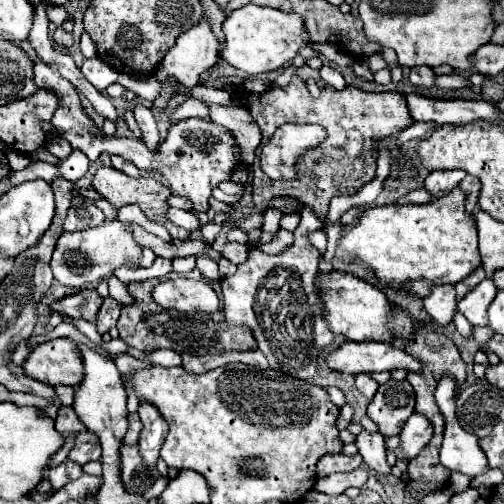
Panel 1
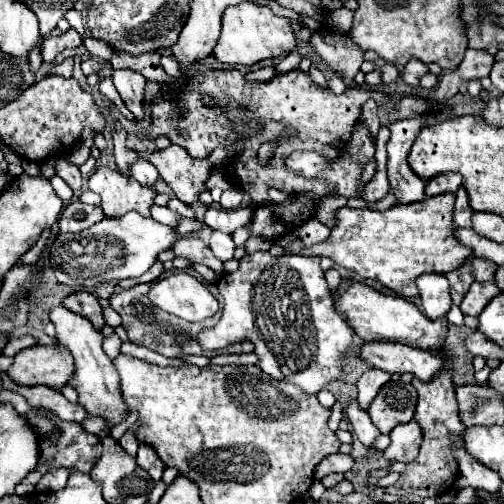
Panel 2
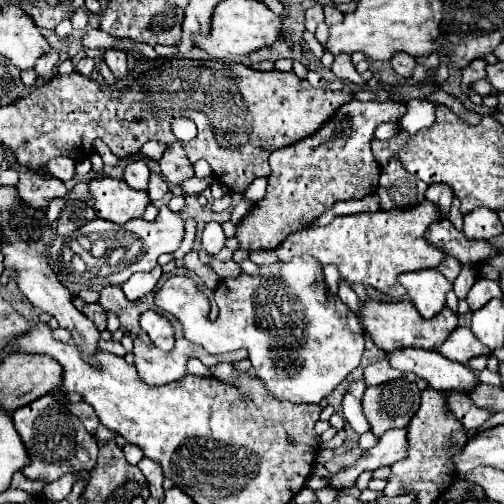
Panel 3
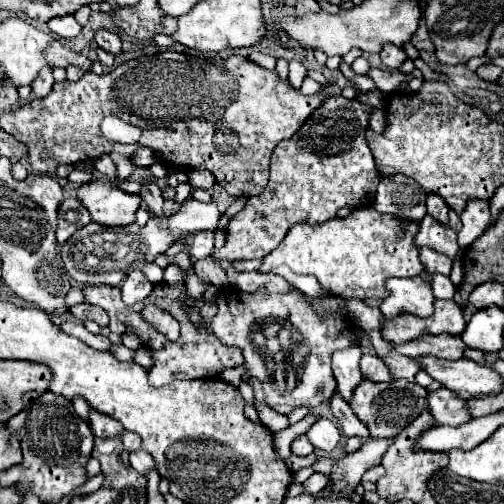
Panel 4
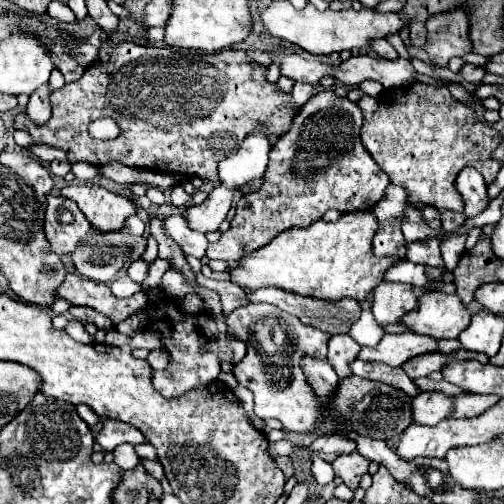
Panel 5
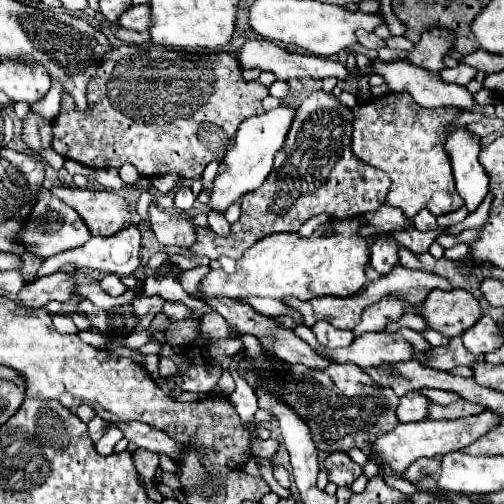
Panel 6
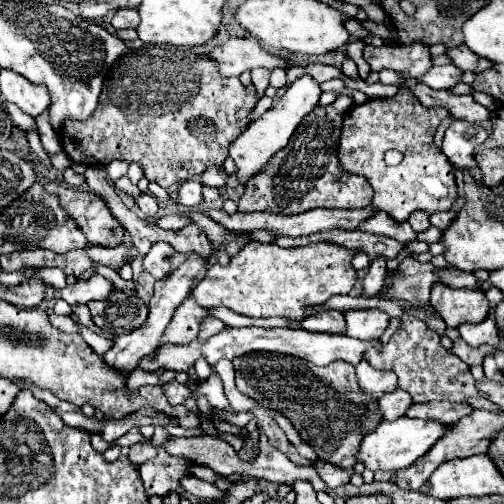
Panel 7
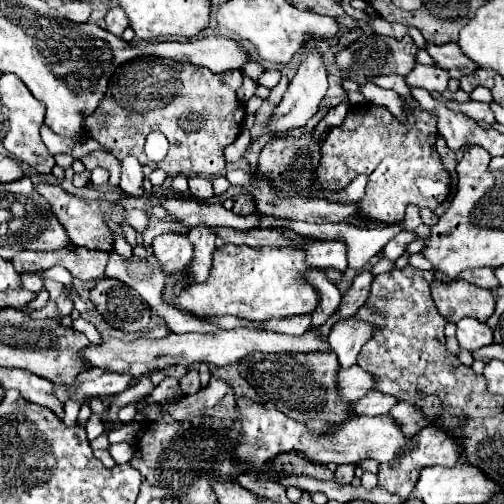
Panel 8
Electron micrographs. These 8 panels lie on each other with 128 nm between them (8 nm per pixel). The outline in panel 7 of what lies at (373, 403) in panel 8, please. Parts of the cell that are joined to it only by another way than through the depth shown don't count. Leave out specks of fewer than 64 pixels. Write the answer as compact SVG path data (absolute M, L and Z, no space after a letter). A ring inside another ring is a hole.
M400 388L380 398L380 410L382 410L384 420L396 420L398 416L404 416L412 404L414 400L408 396L408 392Z

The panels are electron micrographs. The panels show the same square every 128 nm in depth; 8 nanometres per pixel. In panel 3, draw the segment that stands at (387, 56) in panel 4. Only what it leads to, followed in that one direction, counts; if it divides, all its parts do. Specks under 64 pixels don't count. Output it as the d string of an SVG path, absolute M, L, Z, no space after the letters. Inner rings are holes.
M398 54L390 60L392 68L402 76L402 78L412 78L412 72L414 72L414 66L416 66L416 60L408 54Z

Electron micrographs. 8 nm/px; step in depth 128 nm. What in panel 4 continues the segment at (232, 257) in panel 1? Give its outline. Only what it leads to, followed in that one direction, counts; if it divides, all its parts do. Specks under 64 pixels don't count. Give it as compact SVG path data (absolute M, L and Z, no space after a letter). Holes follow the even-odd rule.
M198 232L194 236L194 244L190 246L190 256L200 260L212 254L212 250L214 250L214 232Z

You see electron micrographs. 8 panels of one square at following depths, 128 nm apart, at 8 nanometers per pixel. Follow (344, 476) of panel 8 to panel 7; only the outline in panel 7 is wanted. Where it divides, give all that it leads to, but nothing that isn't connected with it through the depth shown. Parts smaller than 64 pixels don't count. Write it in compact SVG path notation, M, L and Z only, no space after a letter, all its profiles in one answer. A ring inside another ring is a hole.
M252 352L248 356L236 358L234 370L236 370L236 386L242 394L254 398L258 404L270 410L278 410L280 414L284 414L300 432L304 442L314 448L318 458L328 460L340 468L354 466L356 448L360 448L360 440L372 428L376 428L376 424L382 422L378 400L368 396L364 390L360 390L354 366L348 362L332 362L328 366L318 368L294 356L284 356L284 354L274 354L274 352Z

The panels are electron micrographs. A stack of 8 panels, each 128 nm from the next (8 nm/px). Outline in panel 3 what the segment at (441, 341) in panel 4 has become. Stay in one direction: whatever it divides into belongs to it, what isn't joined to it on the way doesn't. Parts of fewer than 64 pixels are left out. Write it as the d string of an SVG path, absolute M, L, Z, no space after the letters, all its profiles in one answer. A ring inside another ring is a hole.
M456 328L448 336L448 340L438 348L438 352L442 356L446 356L448 360L466 364L474 356L488 356L490 348L480 344L480 340L476 340L476 336L472 334L470 328Z

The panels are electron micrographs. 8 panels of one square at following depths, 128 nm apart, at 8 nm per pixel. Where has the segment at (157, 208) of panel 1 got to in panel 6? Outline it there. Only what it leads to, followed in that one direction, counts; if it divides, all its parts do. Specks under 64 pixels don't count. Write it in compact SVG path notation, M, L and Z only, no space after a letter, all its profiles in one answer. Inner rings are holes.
M58 186L58 188L52 188L52 194L56 198L60 198L62 202L68 202L82 216L82 220L86 222L86 226L92 232L92 236L112 236L120 228L124 228L124 226L130 224L130 208L128 208L128 202L124 198L120 198L118 194L114 194L114 192Z

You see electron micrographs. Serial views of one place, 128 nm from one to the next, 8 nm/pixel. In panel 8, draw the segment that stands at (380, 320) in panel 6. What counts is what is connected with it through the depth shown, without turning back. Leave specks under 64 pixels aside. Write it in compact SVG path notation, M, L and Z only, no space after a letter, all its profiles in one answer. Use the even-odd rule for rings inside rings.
M354 316L348 320L340 320L340 324L332 326L332 332L328 334L328 342L336 352L342 368L350 368L356 364L358 352L362 350L366 340L374 336L374 332L376 332L376 324L358 320Z

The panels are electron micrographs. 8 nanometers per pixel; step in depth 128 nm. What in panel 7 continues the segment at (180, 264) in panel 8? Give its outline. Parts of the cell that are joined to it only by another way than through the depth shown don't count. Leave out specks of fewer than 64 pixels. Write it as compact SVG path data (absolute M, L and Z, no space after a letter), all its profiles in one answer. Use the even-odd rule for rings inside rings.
M156 242L150 252L142 258L142 266L146 272L150 272L154 278L164 278L170 272L170 264L168 258L174 254L174 248L164 244L164 242Z

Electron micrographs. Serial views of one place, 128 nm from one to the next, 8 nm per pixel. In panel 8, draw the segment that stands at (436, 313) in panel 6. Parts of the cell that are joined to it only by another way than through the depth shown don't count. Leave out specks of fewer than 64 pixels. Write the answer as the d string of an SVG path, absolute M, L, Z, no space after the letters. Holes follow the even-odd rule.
M436 278L430 284L430 290L432 290L432 298L436 302L438 312L448 322L458 322L464 316L486 322L494 312L492 290L478 288L464 280L444 282L444 280Z

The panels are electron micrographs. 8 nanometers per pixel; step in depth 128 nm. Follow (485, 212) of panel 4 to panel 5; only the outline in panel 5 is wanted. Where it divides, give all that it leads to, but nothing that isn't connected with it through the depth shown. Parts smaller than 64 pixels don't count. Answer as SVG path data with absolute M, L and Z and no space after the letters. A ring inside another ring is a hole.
M464 168L458 174L456 188L458 188L458 192L464 198L464 204L466 204L464 206L464 216L466 218L472 218L472 216L480 214L488 206L488 202L490 202L488 200L488 194L486 194L484 178L474 168ZM458 234L456 238L446 238L440 244L440 251L448 271L453 271L466 252L466 234Z

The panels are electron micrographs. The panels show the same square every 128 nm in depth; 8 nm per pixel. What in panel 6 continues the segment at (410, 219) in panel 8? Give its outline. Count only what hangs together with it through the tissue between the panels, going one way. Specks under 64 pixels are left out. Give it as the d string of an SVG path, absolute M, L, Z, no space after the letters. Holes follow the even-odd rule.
M422 210L422 212L418 212L418 214L414 216L414 226L416 226L418 230L436 230L436 228L438 228L436 216L430 214L428 210Z

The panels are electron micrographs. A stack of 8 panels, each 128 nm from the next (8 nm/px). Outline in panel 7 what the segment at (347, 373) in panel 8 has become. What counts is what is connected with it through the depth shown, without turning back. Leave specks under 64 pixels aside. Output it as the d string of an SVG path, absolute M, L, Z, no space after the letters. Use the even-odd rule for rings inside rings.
M362 360L356 366L356 376L358 376L360 388L364 388L366 392L370 392L376 398L380 398L388 392L394 392L398 388L394 372L380 372L380 370L372 368L366 360Z

